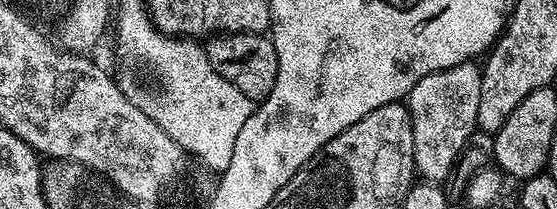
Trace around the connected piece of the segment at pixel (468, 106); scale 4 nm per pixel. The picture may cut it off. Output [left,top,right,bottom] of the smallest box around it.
[406,61,482,183]

